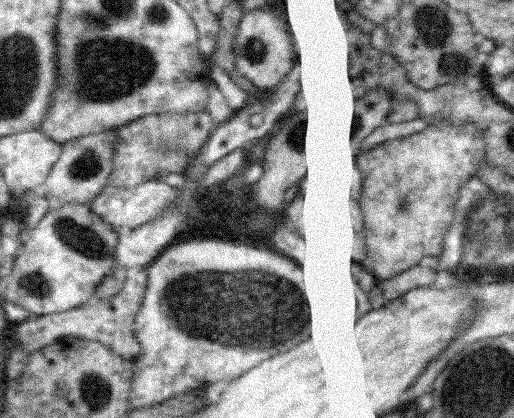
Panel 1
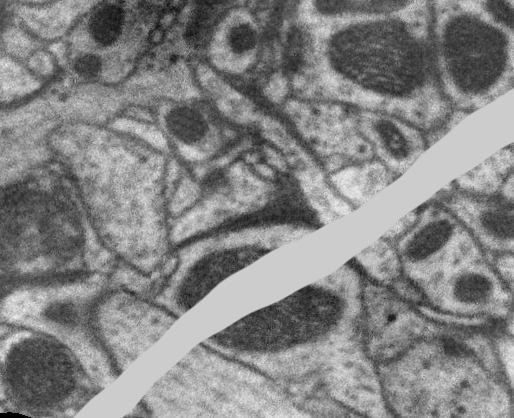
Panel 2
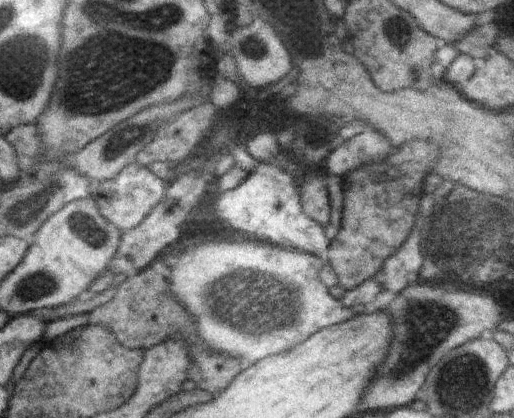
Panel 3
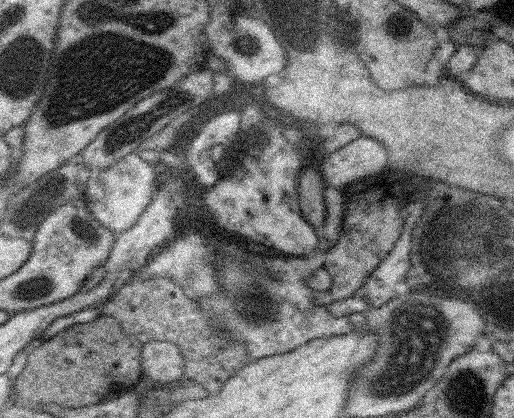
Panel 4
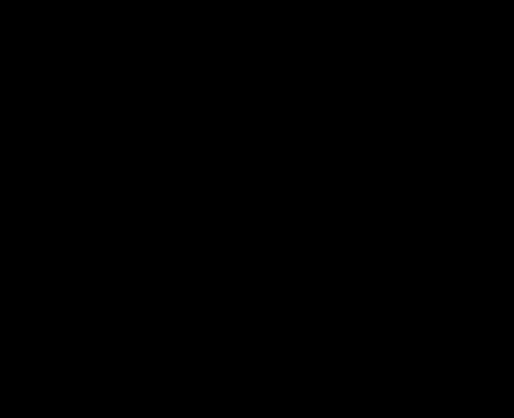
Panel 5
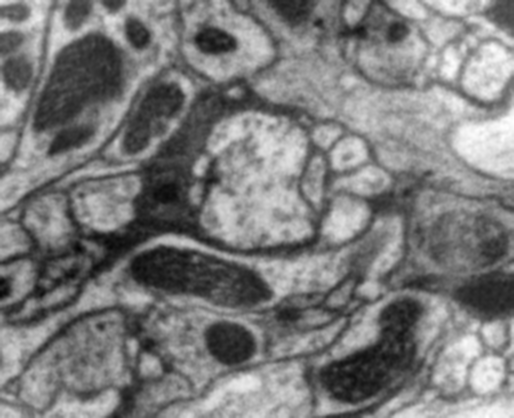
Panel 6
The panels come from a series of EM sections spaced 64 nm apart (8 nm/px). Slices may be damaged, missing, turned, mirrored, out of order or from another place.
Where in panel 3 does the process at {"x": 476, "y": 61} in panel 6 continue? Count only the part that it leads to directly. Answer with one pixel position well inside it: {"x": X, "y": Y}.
{"x": 496, "y": 85}

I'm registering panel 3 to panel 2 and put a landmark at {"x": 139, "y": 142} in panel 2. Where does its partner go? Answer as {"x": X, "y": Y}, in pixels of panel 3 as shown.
{"x": 366, "y": 152}

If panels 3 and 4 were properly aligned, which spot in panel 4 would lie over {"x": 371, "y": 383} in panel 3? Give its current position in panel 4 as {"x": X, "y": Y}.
{"x": 374, "y": 390}

